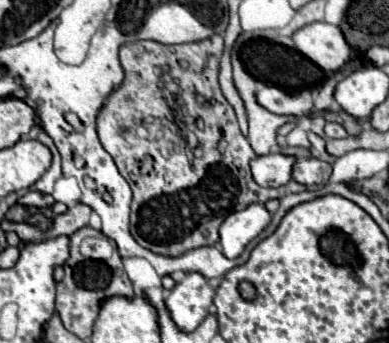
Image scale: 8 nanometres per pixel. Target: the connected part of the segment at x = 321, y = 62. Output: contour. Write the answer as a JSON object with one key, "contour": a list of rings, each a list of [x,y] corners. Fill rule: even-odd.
{"contour":[[[313,22],[291,36],[295,48],[327,72],[337,72],[351,58],[351,48],[341,30],[327,22]]]}

